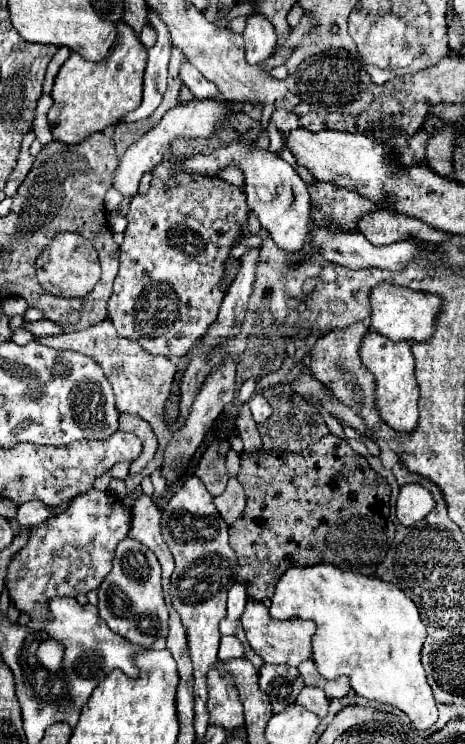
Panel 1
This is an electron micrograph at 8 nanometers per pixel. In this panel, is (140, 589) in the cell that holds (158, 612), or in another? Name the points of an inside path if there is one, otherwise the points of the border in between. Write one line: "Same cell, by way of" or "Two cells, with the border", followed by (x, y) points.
Same cell, by way of (145, 600)

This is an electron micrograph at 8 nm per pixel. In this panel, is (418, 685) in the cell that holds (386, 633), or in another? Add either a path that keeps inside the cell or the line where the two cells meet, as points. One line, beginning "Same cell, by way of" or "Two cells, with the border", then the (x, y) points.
Same cell, by way of (399, 659)

